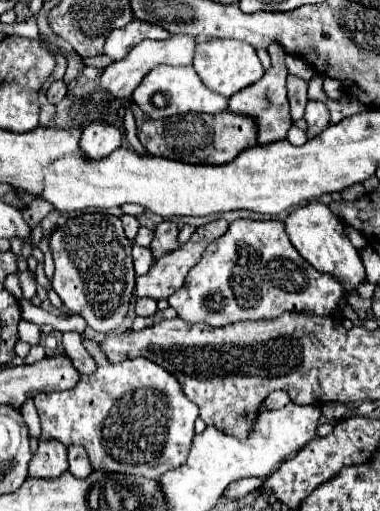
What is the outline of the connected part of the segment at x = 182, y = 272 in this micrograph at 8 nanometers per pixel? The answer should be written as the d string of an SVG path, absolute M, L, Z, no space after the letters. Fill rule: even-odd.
M214 220L214 222L210 222L210 224L206 224L206 226L200 226L200 228L196 228L196 232L192 234L192 238L182 246L182 248L178 248L178 250L174 250L174 254L166 254L166 256L162 256L160 260L156 260L154 264L152 264L152 268L150 268L150 272L148 274L144 274L144 276L138 276L138 282L136 282L136 298L142 298L142 296L150 296L150 298L156 298L156 300L160 300L160 298L168 298L170 294L174 294L178 288L182 288L182 284L184 284L184 278L186 278L186 274L190 272L190 268L200 260L200 256L204 254L204 250L206 250L206 246L212 242L212 240L216 240L216 238L220 238L224 232L226 232L226 228L228 228L228 222L226 220Z

